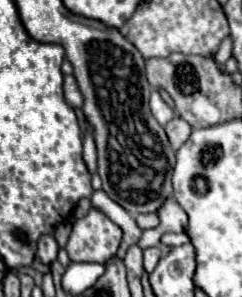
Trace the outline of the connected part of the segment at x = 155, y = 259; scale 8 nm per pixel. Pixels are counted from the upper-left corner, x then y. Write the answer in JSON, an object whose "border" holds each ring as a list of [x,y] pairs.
{"border":[[[148,248],[148,250],[144,250],[144,270],[150,274],[156,268],[156,264],[160,262],[160,258],[162,258],[160,248]]]}

